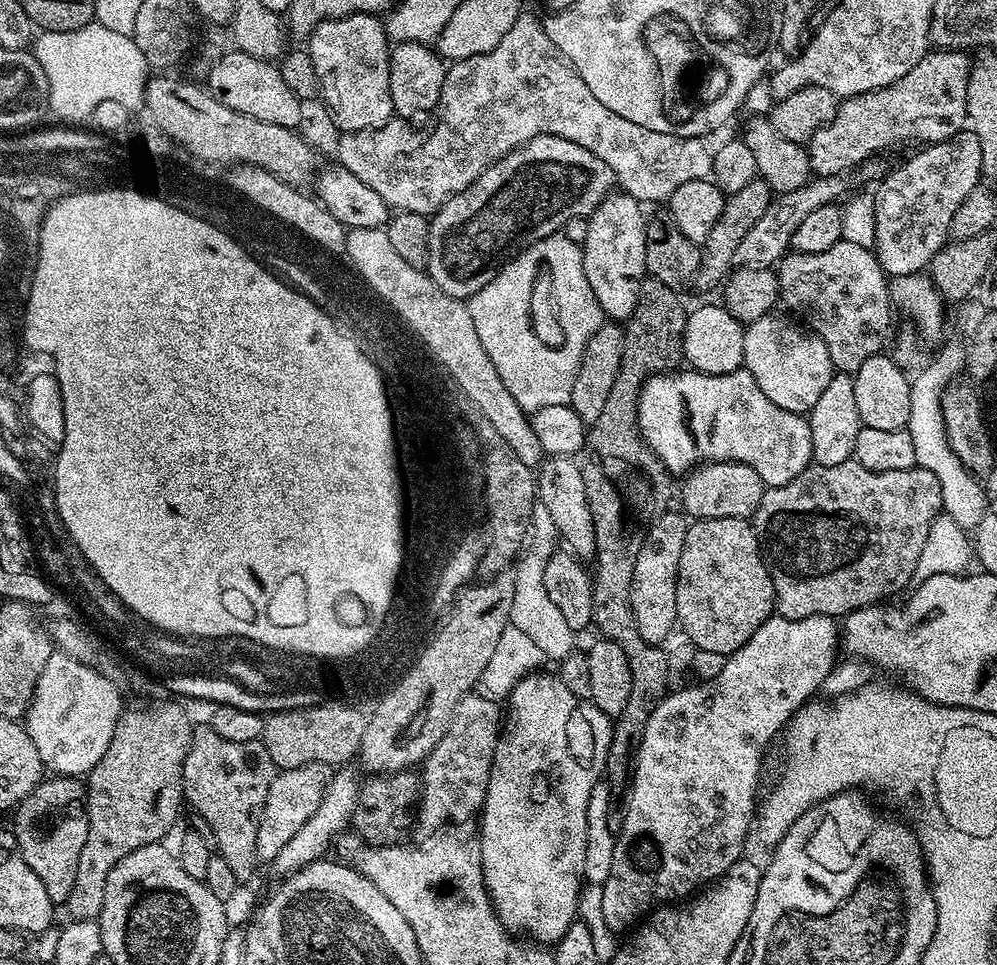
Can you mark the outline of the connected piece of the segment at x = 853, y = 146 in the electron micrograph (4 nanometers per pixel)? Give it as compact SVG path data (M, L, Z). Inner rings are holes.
M929 50L926 55L898 82L870 90L866 94L850 96L839 101L836 116L822 130L814 134L806 147L812 157L812 170L816 176L843 176L859 169L860 165L876 158L879 152L900 148L903 144L924 146L949 140L954 134L965 131L968 123L966 92L972 73L972 60L964 50Z

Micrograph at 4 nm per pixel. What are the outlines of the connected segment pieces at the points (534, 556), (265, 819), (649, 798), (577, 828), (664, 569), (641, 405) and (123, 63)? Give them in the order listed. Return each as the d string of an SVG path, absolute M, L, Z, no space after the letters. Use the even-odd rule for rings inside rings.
M534 540L523 549L522 557L518 562L520 570L517 569L514 574L516 585L514 586L510 624L511 627L522 630L522 634L528 635L540 647L542 654L549 661L561 662L574 652L578 636L577 633L570 630L569 624L564 621L562 614L558 611L558 606L554 606L554 602L550 602L550 594L546 594L544 585L546 562L553 554L554 545L548 540Z
M307 764L294 770L277 771L270 790L266 793L266 806L262 806L262 818L258 822L258 842L256 843L256 860L270 862L278 858L278 850L286 847L286 842L298 834L298 829L306 826L306 821L318 810L322 794L332 780L333 769L326 764Z
M774 614L765 624L758 626L758 630L754 630L754 634L750 638L750 642L746 642L746 646L742 646L725 659L724 668L714 679L696 682L693 688L680 688L677 692L669 691L664 699L660 700L654 714L650 714L650 722L646 722L642 742L636 749L632 782L626 793L626 803L624 804L622 830L616 833L614 866L610 866L610 878L606 878L606 882L603 884L602 914L606 918L606 926L610 926L612 932L623 934L628 927L631 929L637 921L647 917L648 913L657 906L664 906L669 902L680 902L691 897L697 890L719 880L725 872L730 870L730 866L734 866L736 860L745 855L744 843L748 840L748 831L751 828L753 831L754 817L758 812L756 787L760 784L760 771L764 768L764 751L767 750L768 743L776 735L777 739L787 729L792 717L815 697L812 695L823 689L826 678L838 663L836 655L841 655L841 652L842 628L833 617L811 616L810 618L791 620L785 616Z
M537 670L530 676L523 676L514 686L514 690L506 697L506 715L502 720L500 741L494 750L494 762L490 770L490 782L486 790L484 807L478 817L480 832L480 857L482 858L484 881L489 896L493 900L497 916L509 931L524 930L541 945L552 946L566 934L573 920L577 919L580 906L580 890L585 883L584 863L586 862L586 806L590 806L590 794L596 784L601 783L608 767L608 751L614 731L613 721L602 710L598 710L591 702L582 702L562 684L559 675L547 676L544 670Z
M669 510L662 513L650 526L646 538L642 542L642 550L638 550L638 562L634 562L634 582L630 590L630 602L634 610L634 622L638 626L638 634L646 638L646 642L657 646L663 645L664 639L671 634L676 622L676 579L678 578L678 558L682 558L682 546L686 546L689 517L683 511Z
M741 366L738 371L730 374L706 374L695 370L680 371L669 370L661 372L659 376L651 376L642 386L638 398L638 426L644 443L648 444L653 454L667 466L669 473L687 474L701 464L710 464L718 460L733 460L739 464L750 466L750 470L754 470L758 474L758 478L762 478L765 486L777 488L778 486L786 486L786 482L798 478L798 474L802 474L802 470L806 470L809 464L813 463L810 426L807 419L799 412L782 410L782 406L774 406L774 402L770 402L770 398L766 398L766 394L762 394L762 386L758 386L758 382L754 382L754 378L749 374L747 368Z
M96 21L79 30L43 31L39 36L33 43L32 53L46 73L49 111L62 119L59 121L80 124L80 121L87 121L92 116L99 103L108 101L121 103L129 114L145 111L144 92L150 79L150 69L145 55L131 36L115 33Z

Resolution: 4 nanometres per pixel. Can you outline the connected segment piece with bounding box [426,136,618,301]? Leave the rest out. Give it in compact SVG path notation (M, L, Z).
M536 136L530 142L520 145L520 147L515 148L510 154L506 154L498 162L494 162L473 184L466 186L466 190L453 194L439 210L432 213L428 221L428 229L430 230L428 263L426 265L428 277L446 294L450 294L452 299L467 301L469 296L478 294L478 290L482 290L482 286L489 284L502 271L504 265L513 256L517 256L522 249L529 248L531 244L538 243L542 238L557 235L563 229L564 224L570 222L570 218L578 218L579 216L587 218L591 216L594 209L607 196L613 195L617 184L618 181L614 170L610 170L610 166L606 166L606 162L602 162L602 158L598 158L598 154L590 154L590 150L586 150L586 146L578 146L578 142L570 142L566 138L558 138L557 136Z

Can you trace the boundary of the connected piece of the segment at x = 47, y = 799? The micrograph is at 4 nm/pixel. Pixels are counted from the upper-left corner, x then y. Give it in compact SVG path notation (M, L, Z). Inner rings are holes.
M49 775L41 779L40 783L34 786L34 790L26 794L26 798L20 800L11 816L10 831L18 842L18 850L22 858L26 858L26 866L30 866L30 870L34 870L38 878L42 878L42 886L46 886L46 894L50 894L53 905L67 905L70 889L74 886L74 874L78 870L78 858L82 854L82 845L86 842L88 829L85 785L74 776Z

